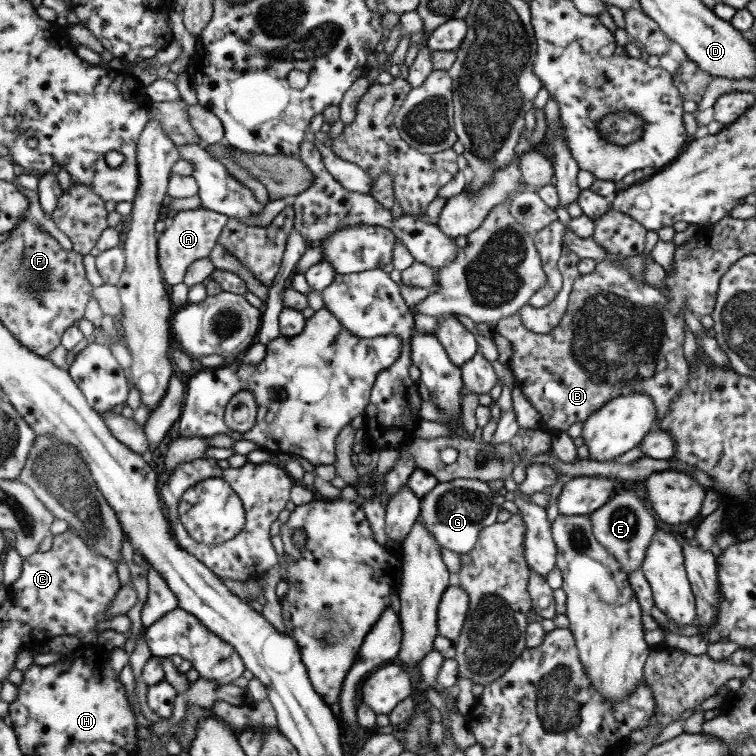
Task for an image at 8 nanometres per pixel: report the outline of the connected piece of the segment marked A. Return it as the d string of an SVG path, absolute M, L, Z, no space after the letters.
M199 207L176 211L170 218L171 225L159 234L156 240L156 256L162 279L173 286L181 284L187 266L193 261L207 257L211 248L215 246L221 228L228 222L229 218L218 212Z

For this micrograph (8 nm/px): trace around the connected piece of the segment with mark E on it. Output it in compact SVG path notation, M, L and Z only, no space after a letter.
M643 481L626 482L622 487L624 488L621 493L613 494L606 504L591 512L589 519L591 519L591 532L597 543L614 557L625 572L630 573L640 569L647 547L656 531L657 522L643 498Z

